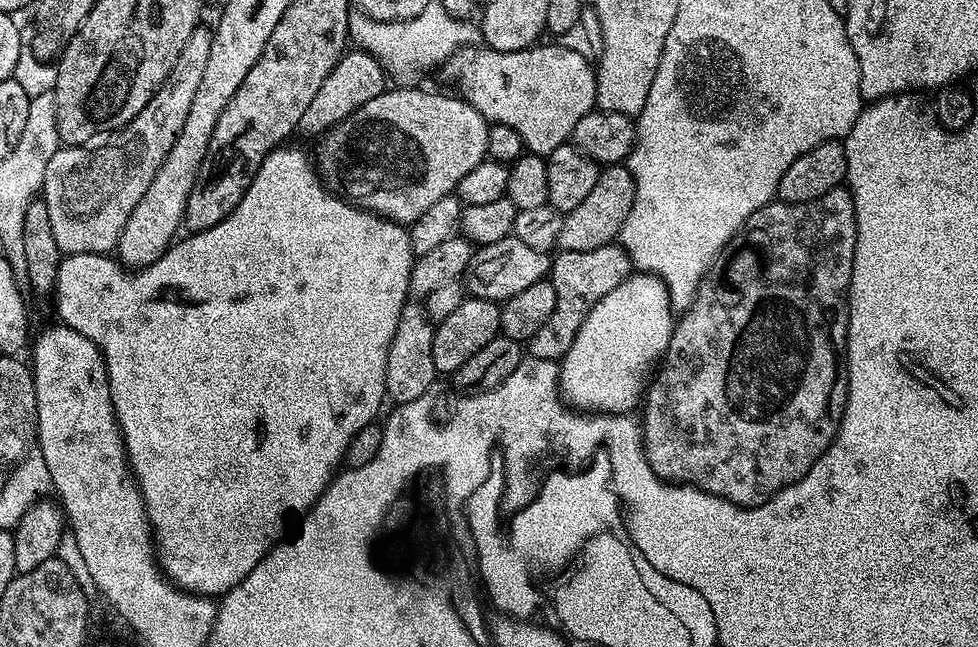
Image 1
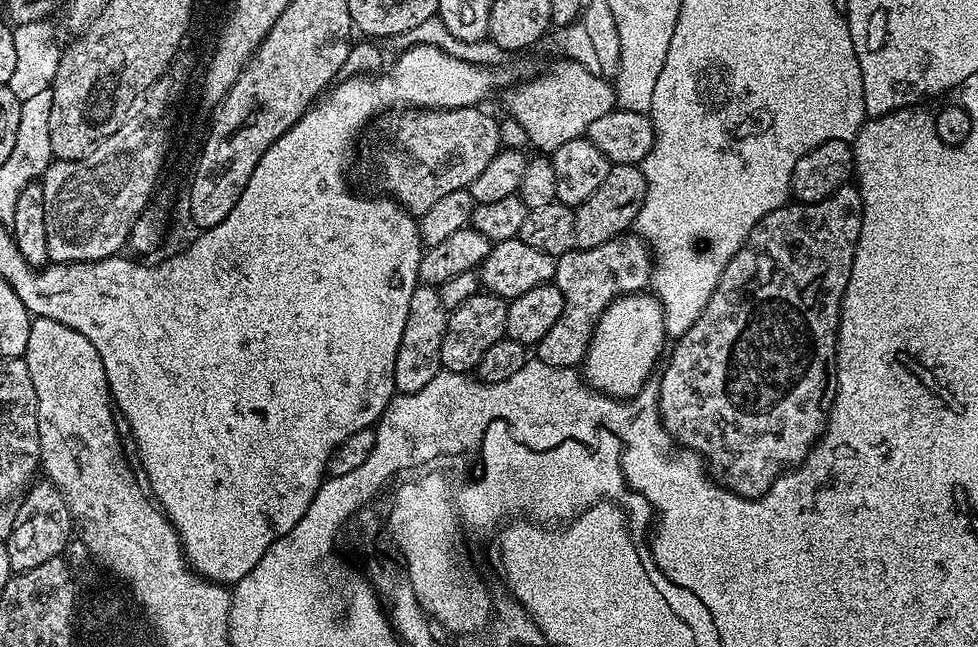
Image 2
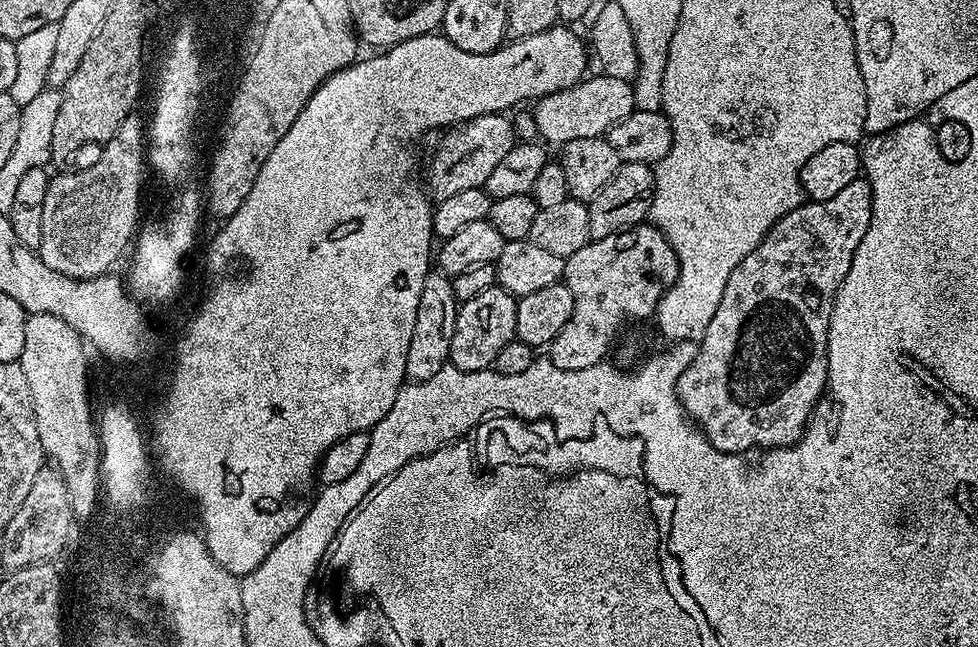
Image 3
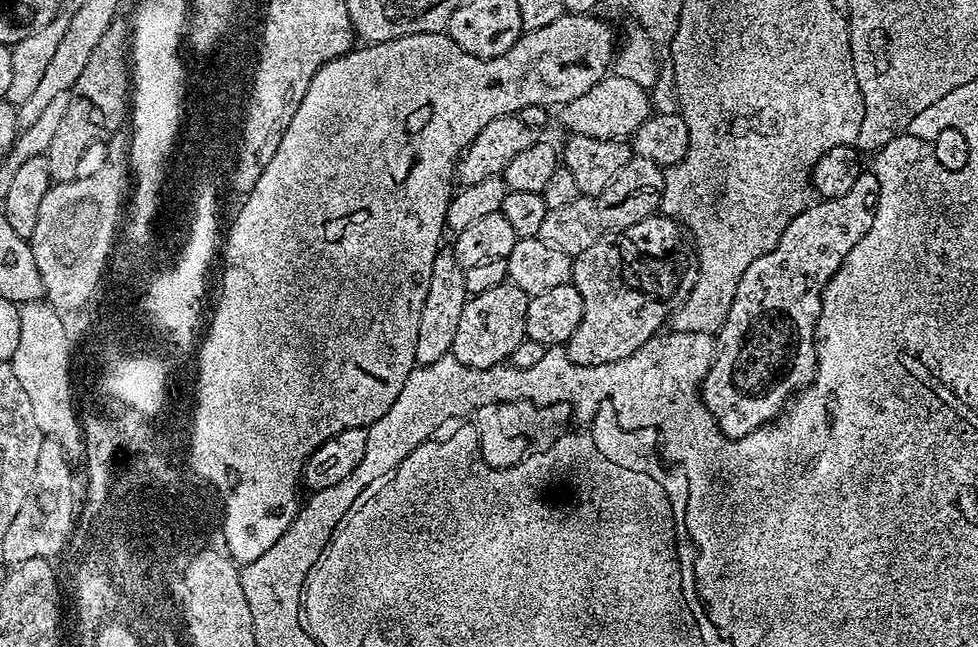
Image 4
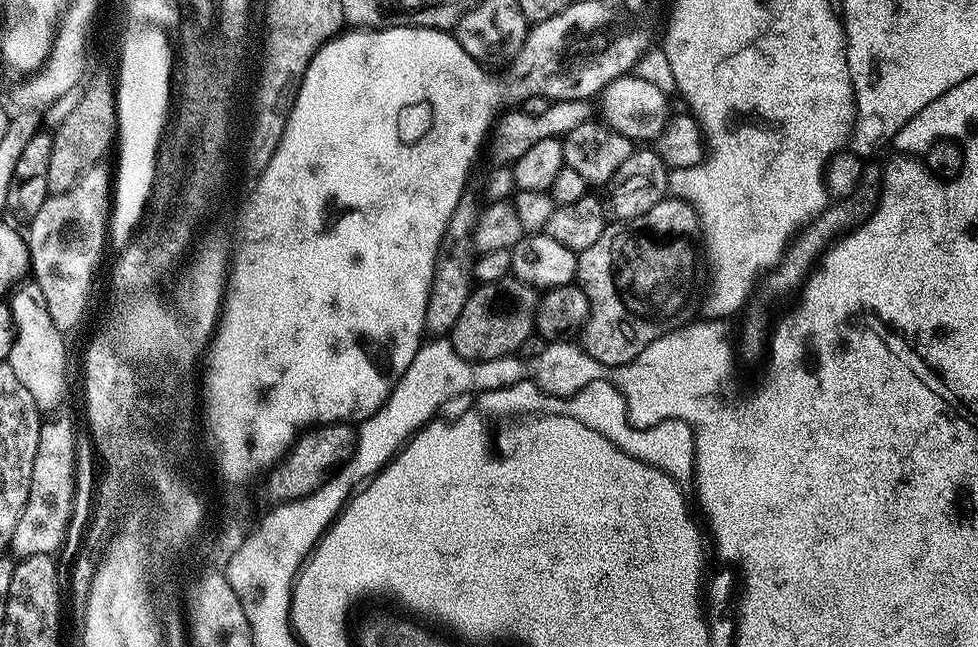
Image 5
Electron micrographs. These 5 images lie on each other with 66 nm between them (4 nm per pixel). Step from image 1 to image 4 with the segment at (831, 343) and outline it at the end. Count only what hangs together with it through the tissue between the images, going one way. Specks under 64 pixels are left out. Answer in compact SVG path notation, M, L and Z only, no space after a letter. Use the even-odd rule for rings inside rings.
M861 170L857 180L854 181L854 186L850 186L850 190L846 190L846 194L842 194L842 198L830 196L817 199L809 204L806 210L802 210L802 214L795 216L786 226L786 230L782 230L782 238L778 238L778 246L774 246L774 250L754 258L754 262L750 262L750 266L746 266L746 274L742 274L742 278L738 278L738 286L734 290L734 300L730 302L730 310L726 314L719 332L715 333L714 336L716 349L712 364L708 368L708 373L700 381L700 399L706 406L706 410L710 410L710 414L715 418L716 424L724 436L730 437L731 440L737 440L751 432L759 432L763 424L773 423L785 411L786 405L795 397L796 393L801 392L806 385L811 384L812 379L816 376L816 323L822 310L822 298L827 293L830 278L834 276L838 266L846 258L846 254L850 254L850 250L854 250L857 242L868 233L868 227L874 222L879 197L880 183L878 178L870 170Z

